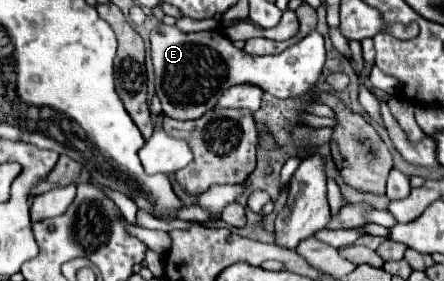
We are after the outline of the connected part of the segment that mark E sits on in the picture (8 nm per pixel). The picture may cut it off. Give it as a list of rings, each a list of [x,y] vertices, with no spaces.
[[[159,23],[151,31],[151,55],[155,67],[155,93],[163,105],[163,115],[179,121],[199,119],[205,111],[213,109],[219,95],[233,85],[255,85],[275,97],[301,97],[309,93],[323,69],[325,47],[323,37],[311,31],[299,43],[279,55],[253,57],[237,49],[219,31],[181,33],[177,27]]]

